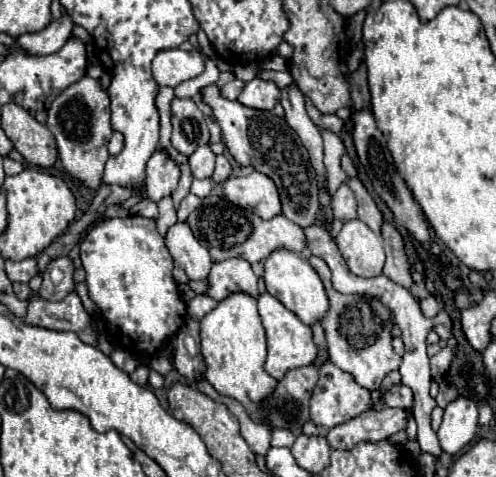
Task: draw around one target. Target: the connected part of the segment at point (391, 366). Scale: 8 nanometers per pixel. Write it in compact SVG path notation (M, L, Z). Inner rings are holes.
M310 256L308 262L318 272L320 280L324 282L326 294L330 296L330 310L322 320L322 326L326 332L326 342L328 342L330 362L336 364L338 368L342 368L344 372L352 374L352 378L366 390L378 390L382 380L388 376L388 372L397 371L402 361L392 348L390 310L386 310L386 306L382 306L374 298L366 298L368 300L366 302L362 296L344 296L344 294L336 292L330 284L330 270L328 270L326 262L316 256ZM344 306L346 306L346 310L344 310Z

